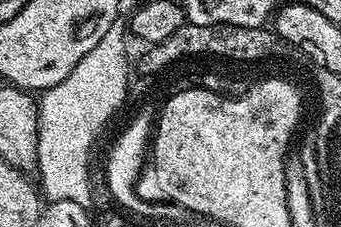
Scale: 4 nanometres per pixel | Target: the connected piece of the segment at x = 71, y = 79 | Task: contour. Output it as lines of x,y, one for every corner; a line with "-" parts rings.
119,16
109,25
105,36
77,63
76,69
61,84
42,92
38,115
38,161
36,163
39,187
48,201
73,201
83,208
92,206
89,189
89,171
85,167
87,151
93,137
105,119
123,103
131,68
127,39
128,22

